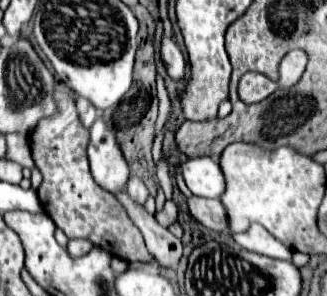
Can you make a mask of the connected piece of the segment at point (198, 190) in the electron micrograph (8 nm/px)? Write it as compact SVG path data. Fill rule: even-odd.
M209 156L203 158L189 158L181 164L183 178L187 188L195 196L205 196L205 198L219 198L225 186L223 172L217 162L213 162Z

